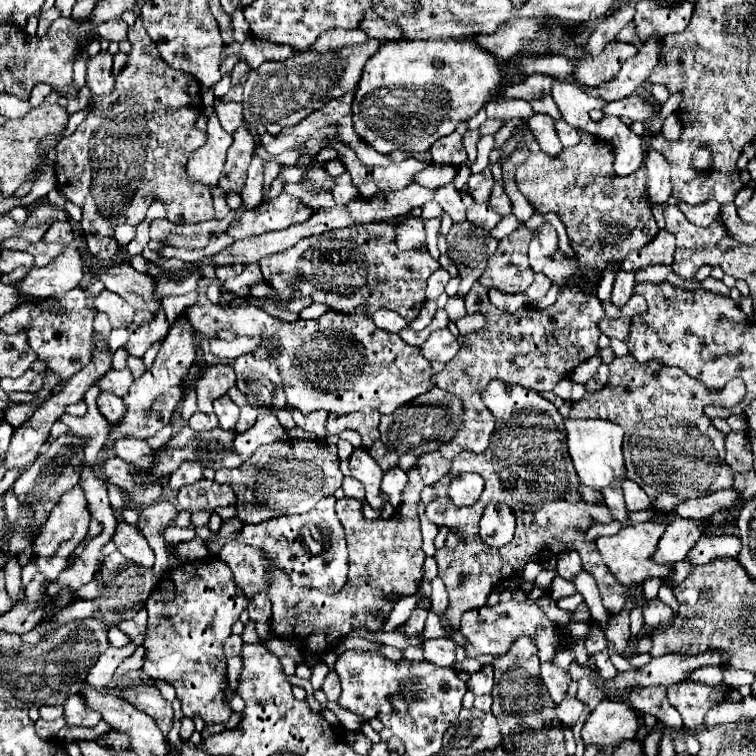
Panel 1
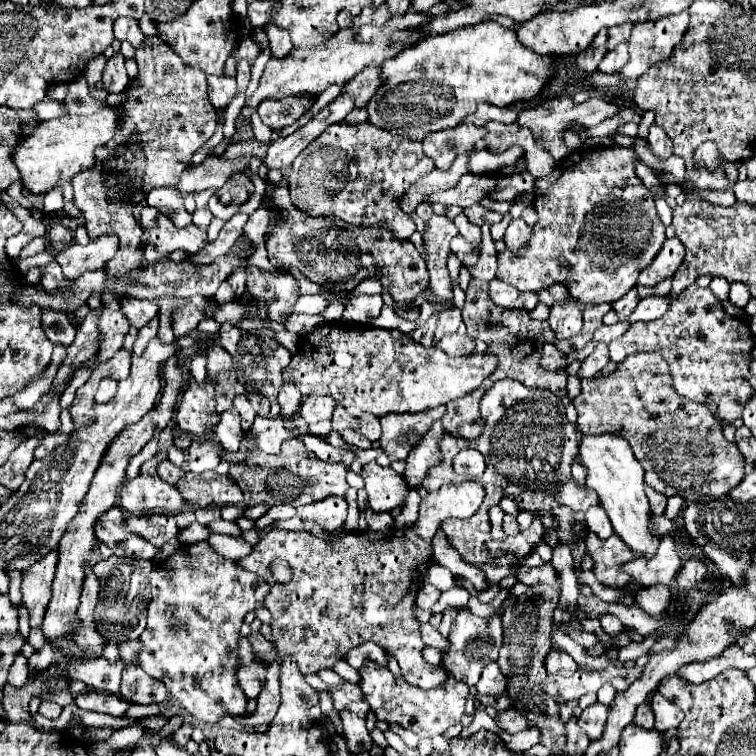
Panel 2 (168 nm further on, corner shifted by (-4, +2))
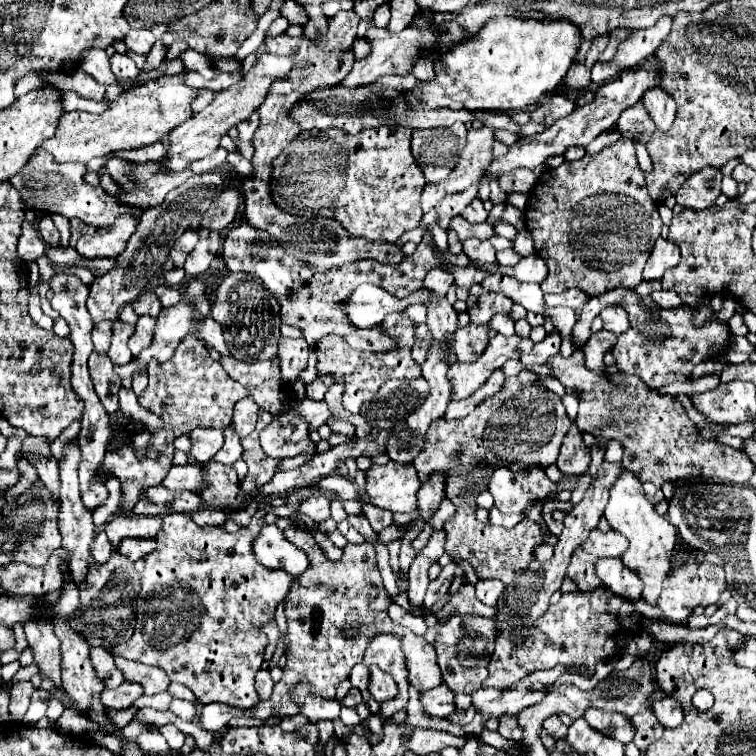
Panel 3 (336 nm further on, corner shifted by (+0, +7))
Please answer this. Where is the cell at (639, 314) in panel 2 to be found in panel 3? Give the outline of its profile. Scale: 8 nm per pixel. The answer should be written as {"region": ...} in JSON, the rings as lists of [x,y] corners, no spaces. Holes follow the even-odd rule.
{"region":[[[669,290],[656,291],[651,294],[651,298],[660,307],[679,307],[679,305],[683,305],[683,301],[679,299],[679,295],[677,295],[675,291]]]}

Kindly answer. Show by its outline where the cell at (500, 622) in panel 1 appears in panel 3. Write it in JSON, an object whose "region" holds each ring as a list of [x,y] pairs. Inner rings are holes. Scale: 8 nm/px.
{"region":[[[455,615],[445,625],[441,625],[437,639],[435,639],[435,651],[437,651],[437,665],[441,669],[443,683],[453,693],[473,693],[483,685],[487,679],[487,665],[491,657],[491,645],[495,643],[497,627],[493,619],[477,617],[477,615]]]}

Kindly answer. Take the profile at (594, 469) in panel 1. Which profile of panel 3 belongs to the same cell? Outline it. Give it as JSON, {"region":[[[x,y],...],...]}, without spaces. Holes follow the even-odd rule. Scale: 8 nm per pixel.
{"region":[[[623,471],[619,481],[613,485],[611,499],[609,499],[607,509],[605,509],[605,519],[609,521],[609,525],[615,531],[619,531],[621,535],[627,537],[629,546],[621,556],[621,561],[623,561],[624,565],[635,571],[641,580],[645,581],[645,589],[661,589],[663,579],[671,571],[671,563],[669,561],[673,557],[673,551],[663,551],[663,549],[677,547],[679,535],[677,535],[677,529],[665,517],[655,513],[653,503],[649,503],[645,499],[645,495],[643,495],[641,481],[635,475],[631,475],[629,471]],[[644,563],[645,565],[649,563],[648,565],[651,565],[651,568],[661,568],[661,571],[657,573],[657,569],[653,571],[649,567],[643,569]]]}

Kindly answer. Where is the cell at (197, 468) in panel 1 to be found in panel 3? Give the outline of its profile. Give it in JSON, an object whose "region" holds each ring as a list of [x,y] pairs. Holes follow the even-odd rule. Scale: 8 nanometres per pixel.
{"region":[[[195,429],[195,433],[189,435],[193,441],[191,455],[199,463],[207,463],[213,459],[213,455],[223,447],[223,431],[221,429]]]}

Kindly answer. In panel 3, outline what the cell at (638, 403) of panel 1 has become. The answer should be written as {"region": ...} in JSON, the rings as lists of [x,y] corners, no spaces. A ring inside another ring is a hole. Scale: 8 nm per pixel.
{"region":[[[581,351],[571,357],[555,355],[547,361],[551,377],[559,379],[565,387],[581,387],[583,395],[579,397],[577,427],[585,433],[603,431],[605,439],[619,441],[625,449],[623,467],[637,475],[639,481],[649,481],[657,487],[683,477],[713,477],[721,483],[747,483],[755,471],[751,459],[733,447],[727,447],[719,441],[705,441],[699,437],[695,423],[687,417],[683,405],[671,395],[659,395],[653,389],[647,389],[643,381],[635,375],[615,373],[615,375],[597,375],[585,367]]]}

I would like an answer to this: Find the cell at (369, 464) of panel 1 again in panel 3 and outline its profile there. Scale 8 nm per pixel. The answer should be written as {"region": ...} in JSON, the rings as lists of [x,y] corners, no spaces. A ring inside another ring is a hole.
{"region":[[[389,461],[387,465],[371,467],[365,475],[369,503],[393,513],[411,513],[417,509],[419,475],[411,463]]]}

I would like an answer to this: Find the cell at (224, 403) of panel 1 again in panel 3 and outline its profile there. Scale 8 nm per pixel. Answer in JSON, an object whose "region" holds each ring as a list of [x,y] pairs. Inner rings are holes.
{"region":[[[229,427],[225,429],[225,445],[221,447],[221,451],[213,457],[215,463],[223,463],[223,465],[233,465],[235,461],[241,459],[241,441],[239,437],[235,435],[235,431],[231,431]]]}

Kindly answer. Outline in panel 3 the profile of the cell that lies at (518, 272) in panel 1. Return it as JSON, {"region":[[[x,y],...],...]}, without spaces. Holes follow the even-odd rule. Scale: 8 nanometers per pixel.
{"region":[[[621,137],[609,147],[603,147],[601,153],[585,155],[579,161],[565,161],[557,169],[545,171],[543,177],[547,177],[547,185],[533,189],[525,211],[525,225],[533,235],[535,253],[549,269],[547,279],[541,283],[543,293],[563,293],[575,287],[595,297],[615,287],[635,289],[643,281],[643,265],[661,235],[663,223],[657,205],[651,205],[651,197],[647,197],[645,175],[637,165],[633,141]]]}

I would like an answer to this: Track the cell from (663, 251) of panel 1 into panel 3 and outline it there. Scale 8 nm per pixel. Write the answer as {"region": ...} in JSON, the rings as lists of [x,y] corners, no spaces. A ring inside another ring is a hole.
{"region":[[[659,239],[647,259],[643,277],[645,277],[645,281],[661,279],[663,273],[669,267],[675,267],[677,263],[679,263],[679,247],[667,239]]]}

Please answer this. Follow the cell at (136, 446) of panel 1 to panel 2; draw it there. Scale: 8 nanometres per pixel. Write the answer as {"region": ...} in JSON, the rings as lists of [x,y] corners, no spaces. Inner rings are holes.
{"region":[[[163,460],[163,462],[159,462],[159,466],[157,466],[157,474],[159,474],[165,482],[175,484],[175,482],[185,474],[185,470],[179,468],[179,466],[173,466],[169,460]]]}

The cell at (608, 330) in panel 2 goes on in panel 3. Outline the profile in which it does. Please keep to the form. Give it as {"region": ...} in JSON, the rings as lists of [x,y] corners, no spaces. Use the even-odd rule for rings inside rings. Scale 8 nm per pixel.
{"region":[[[605,329],[591,335],[591,339],[585,343],[583,353],[585,353],[585,367],[589,371],[595,373],[603,373],[605,371],[605,363],[603,363],[603,355],[609,353],[613,349],[613,345],[617,343],[617,337],[613,333],[607,333]]]}

